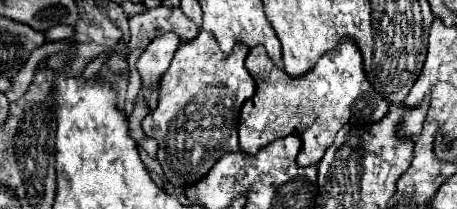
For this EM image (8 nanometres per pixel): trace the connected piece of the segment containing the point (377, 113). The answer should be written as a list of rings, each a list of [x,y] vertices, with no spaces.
[[[349,37],[339,39],[333,51],[327,51],[305,75],[299,77],[291,77],[285,73],[285,69],[277,67],[261,45],[255,45],[249,51],[245,67],[257,83],[255,95],[243,103],[239,115],[239,145],[245,153],[259,151],[273,139],[289,135],[289,131],[301,131],[303,147],[299,163],[317,165],[329,143],[333,143],[339,127],[345,123],[375,123],[389,111],[387,99],[377,95],[369,83],[363,69],[361,51]]]

